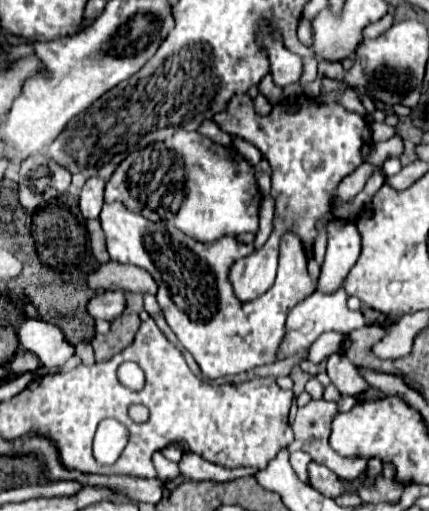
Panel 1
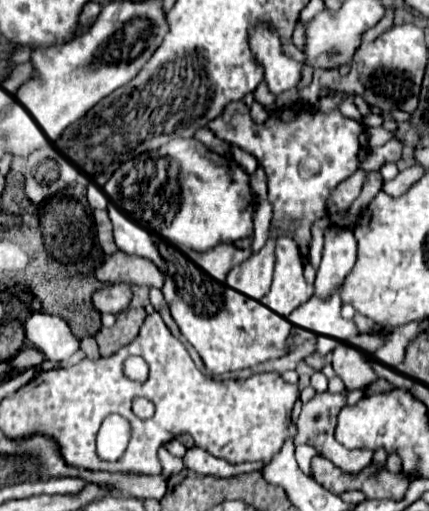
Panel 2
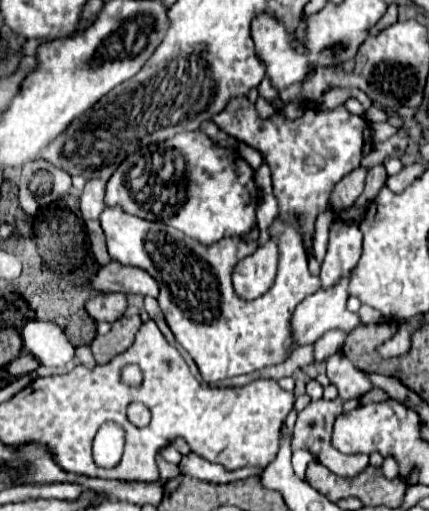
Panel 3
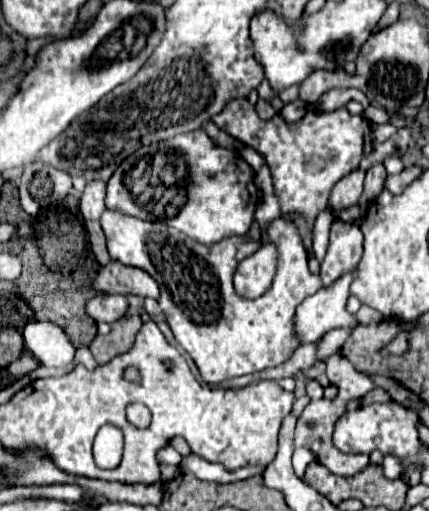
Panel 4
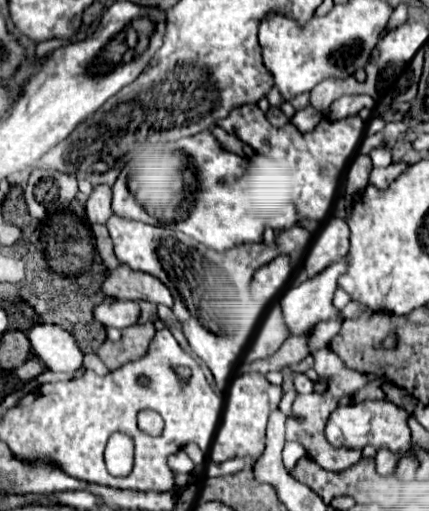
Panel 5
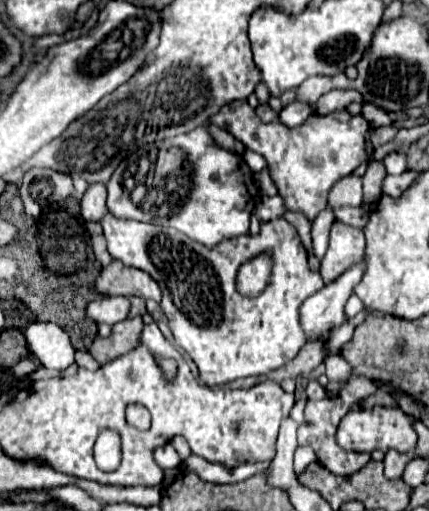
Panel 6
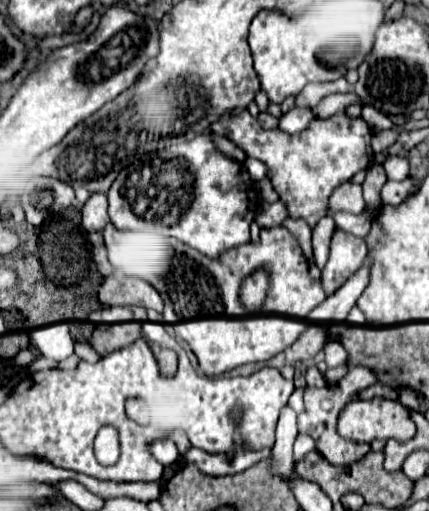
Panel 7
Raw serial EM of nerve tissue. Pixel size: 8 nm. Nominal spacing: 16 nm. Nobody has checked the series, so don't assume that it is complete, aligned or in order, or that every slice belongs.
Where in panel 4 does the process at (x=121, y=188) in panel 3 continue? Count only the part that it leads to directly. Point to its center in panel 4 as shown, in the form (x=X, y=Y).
(x=119, y=196)

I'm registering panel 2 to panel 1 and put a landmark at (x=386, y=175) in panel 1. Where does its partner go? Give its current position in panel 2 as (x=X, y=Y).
(x=382, y=180)

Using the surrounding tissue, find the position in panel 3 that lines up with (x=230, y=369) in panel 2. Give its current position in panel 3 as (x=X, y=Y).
(x=226, y=375)

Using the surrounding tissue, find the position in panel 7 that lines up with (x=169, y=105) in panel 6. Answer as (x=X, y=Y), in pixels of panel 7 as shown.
(x=170, y=114)

